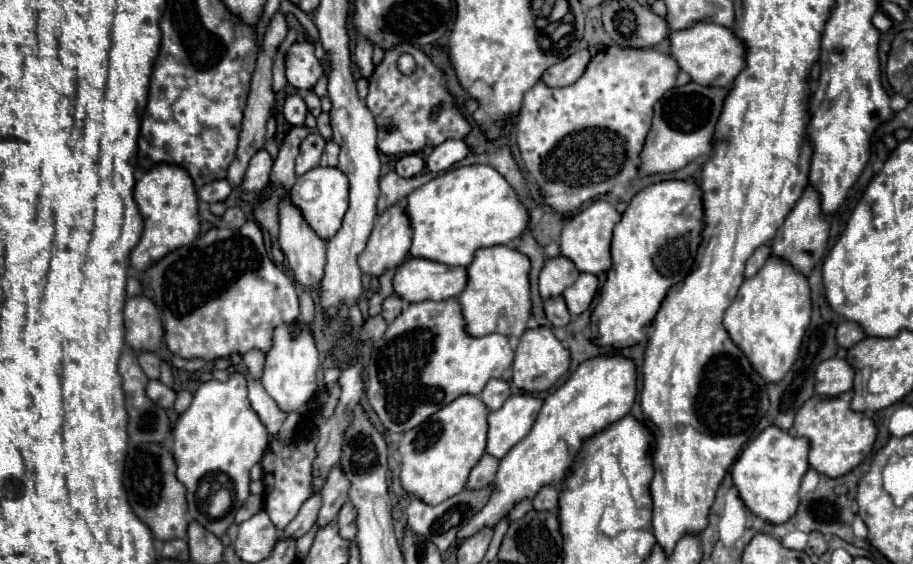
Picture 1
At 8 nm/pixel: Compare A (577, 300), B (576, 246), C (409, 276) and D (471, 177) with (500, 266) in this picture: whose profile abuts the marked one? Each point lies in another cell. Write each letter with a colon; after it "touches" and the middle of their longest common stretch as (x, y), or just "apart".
A: apart
B: apart
C: touches (464, 282)
D: touches (485, 247)

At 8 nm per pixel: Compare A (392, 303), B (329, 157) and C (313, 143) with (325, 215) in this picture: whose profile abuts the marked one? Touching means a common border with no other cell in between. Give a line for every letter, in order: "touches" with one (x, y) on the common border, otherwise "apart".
A: apart
B: touches (327, 166)
C: touches (308, 170)

